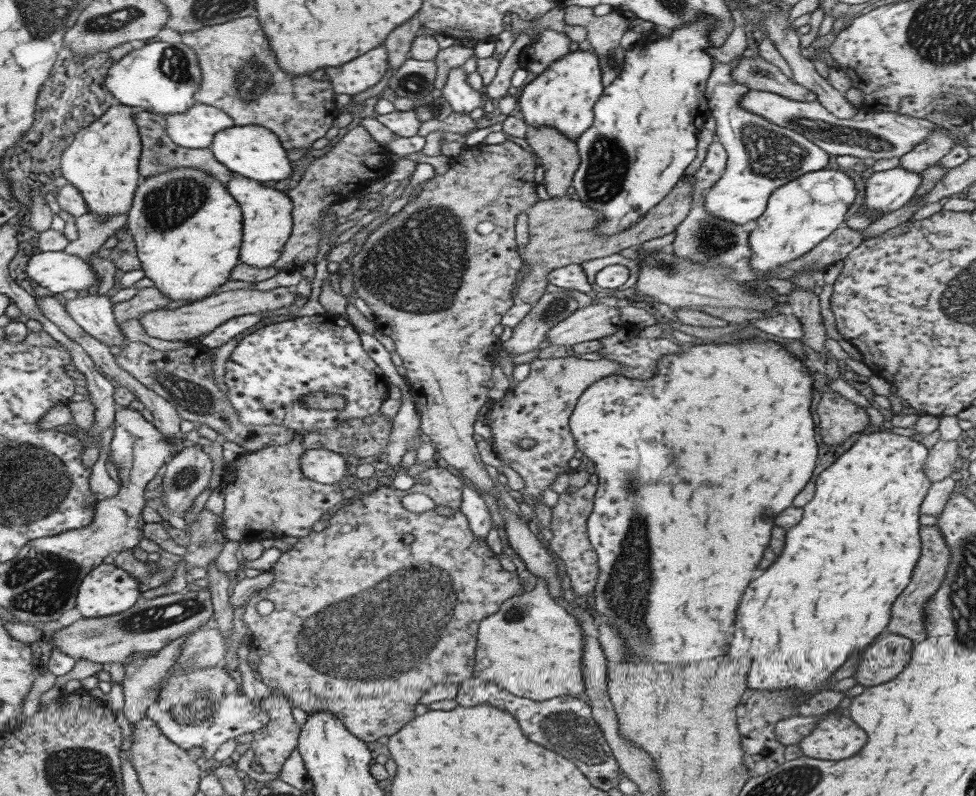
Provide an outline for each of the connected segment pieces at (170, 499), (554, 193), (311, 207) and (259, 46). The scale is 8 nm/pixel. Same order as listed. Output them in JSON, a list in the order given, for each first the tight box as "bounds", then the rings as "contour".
[{"bounds":[161,443,212,516],"contour":[[[191,443],[167,460],[161,494],[169,513],[183,516],[193,500],[208,486],[212,465],[201,446]]]},{"bounds":[525,126,580,199],"contour":[[[531,126],[526,128],[525,141],[531,147],[533,154],[541,160],[541,166],[544,170],[542,185],[545,186],[545,190],[551,196],[551,199],[570,195],[571,178],[573,178],[573,174],[580,164],[575,141],[567,140],[565,136],[554,129],[546,127],[533,129]]]},{"bounds":[271,125,393,271],"contour":[[[361,125],[349,129],[329,151],[311,161],[298,184],[287,193],[292,202],[291,234],[283,244],[279,258],[271,266],[281,271],[294,271],[299,270],[305,262],[315,264],[325,248],[324,239],[337,231],[338,216],[325,213],[327,208],[353,197],[355,192],[389,174],[393,163],[392,154],[375,142]]]},{"bounds":[179,16,338,150],"contour":[[[245,16],[229,22],[205,26],[193,32],[179,33],[181,42],[195,51],[199,69],[201,69],[201,84],[193,99],[197,103],[208,104],[219,108],[235,126],[263,126],[270,131],[280,142],[285,150],[307,150],[315,140],[323,137],[329,130],[331,122],[338,116],[332,98],[332,86],[325,79],[315,80],[309,76],[293,78],[279,68],[275,62],[275,54],[267,46],[265,32],[259,28],[257,17]]]}]

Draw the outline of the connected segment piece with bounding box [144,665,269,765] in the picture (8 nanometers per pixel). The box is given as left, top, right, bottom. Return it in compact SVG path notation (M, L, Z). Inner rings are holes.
M222 665L173 670L173 674L167 675L165 684L154 702L146 708L144 716L153 720L162 734L179 748L202 747L199 762L203 765L210 762L215 750L229 738L245 732L253 734L269 722L266 712L239 692L237 684Z

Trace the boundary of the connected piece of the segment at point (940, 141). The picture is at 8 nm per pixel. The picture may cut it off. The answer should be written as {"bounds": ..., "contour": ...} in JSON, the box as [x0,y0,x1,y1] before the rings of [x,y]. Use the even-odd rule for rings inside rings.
{"bounds":[897,128,955,172],"contour":[[[940,128],[934,129],[927,141],[915,144],[911,150],[900,156],[897,166],[909,172],[923,172],[948,154],[953,146],[955,146],[953,141]]]}

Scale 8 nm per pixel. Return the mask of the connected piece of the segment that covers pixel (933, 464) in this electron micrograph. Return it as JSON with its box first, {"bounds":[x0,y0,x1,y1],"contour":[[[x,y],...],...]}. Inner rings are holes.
{"bounds":[924,440,959,482],"contour":[[[938,440],[929,450],[924,462],[924,474],[929,482],[953,476],[959,458],[955,441]]]}

